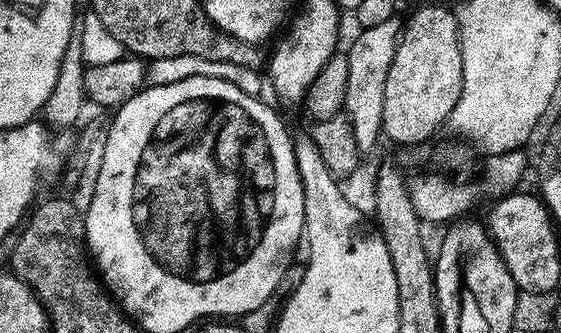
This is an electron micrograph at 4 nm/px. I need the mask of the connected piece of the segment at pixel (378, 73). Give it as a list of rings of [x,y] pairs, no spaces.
[[[391,18],[372,28],[358,32],[359,36],[345,51],[349,61],[349,79],[345,85],[343,111],[360,145],[375,145],[381,139],[383,129],[383,97],[385,95],[385,77],[393,61],[393,53],[399,44],[401,23],[398,18]]]

